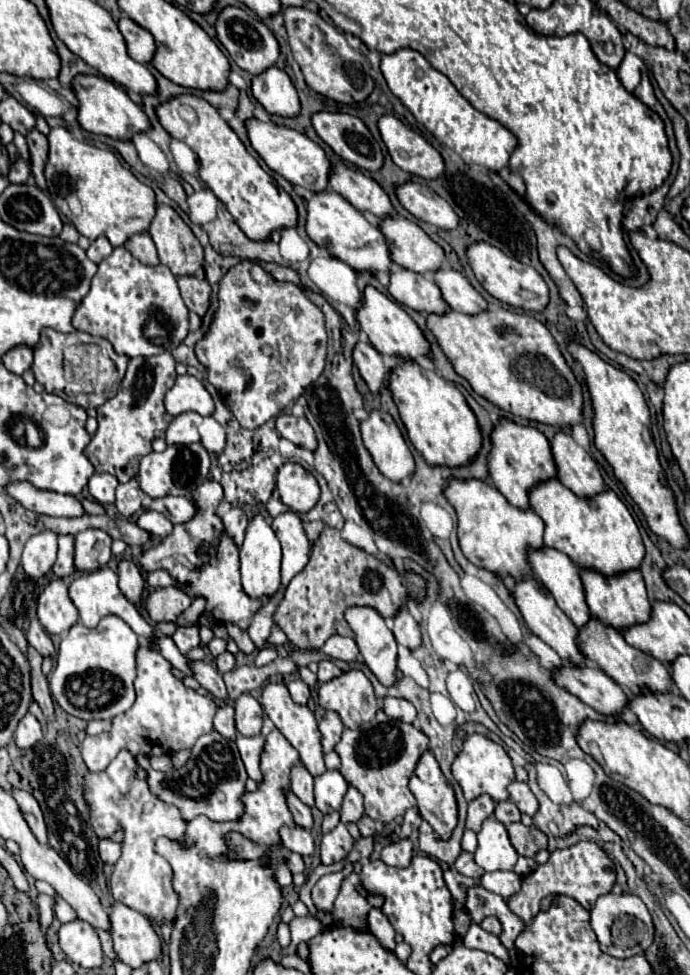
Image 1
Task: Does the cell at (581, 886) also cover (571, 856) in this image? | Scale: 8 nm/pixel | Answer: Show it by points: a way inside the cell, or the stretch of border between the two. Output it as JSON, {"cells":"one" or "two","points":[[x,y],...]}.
{"cells":"one","points":[[582,869]]}

